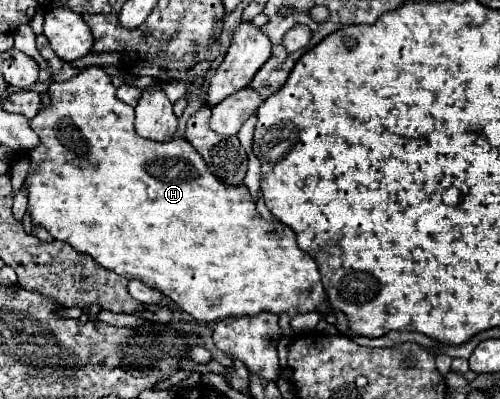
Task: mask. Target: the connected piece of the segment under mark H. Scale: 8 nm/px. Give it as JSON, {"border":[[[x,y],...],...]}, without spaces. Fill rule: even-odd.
{"border":[[[88,67],[64,83],[50,83],[48,95],[50,95],[50,105],[42,107],[38,111],[38,115],[34,119],[30,119],[30,127],[40,137],[40,145],[30,149],[28,153],[24,153],[30,159],[30,169],[28,169],[28,175],[22,185],[26,187],[28,213],[30,213],[32,225],[44,227],[54,239],[72,245],[72,249],[76,249],[78,253],[90,255],[100,267],[110,269],[126,279],[138,279],[144,285],[154,287],[164,297],[170,297],[182,311],[190,313],[196,321],[202,321],[202,323],[210,323],[210,321],[226,319],[226,317],[258,315],[264,309],[272,311],[274,315],[288,313],[290,317],[294,317],[296,313],[314,311],[324,301],[326,293],[324,293],[324,287],[320,281],[318,265],[308,253],[304,253],[302,249],[296,247],[296,233],[288,225],[282,225],[280,221],[276,221],[276,223],[264,221],[256,213],[256,205],[250,199],[248,189],[244,185],[228,187],[220,179],[216,179],[208,171],[204,159],[194,151],[194,147],[186,139],[176,137],[168,143],[154,143],[154,141],[140,137],[134,129],[134,109],[116,99],[116,89],[110,83],[110,77],[100,67]]]}

